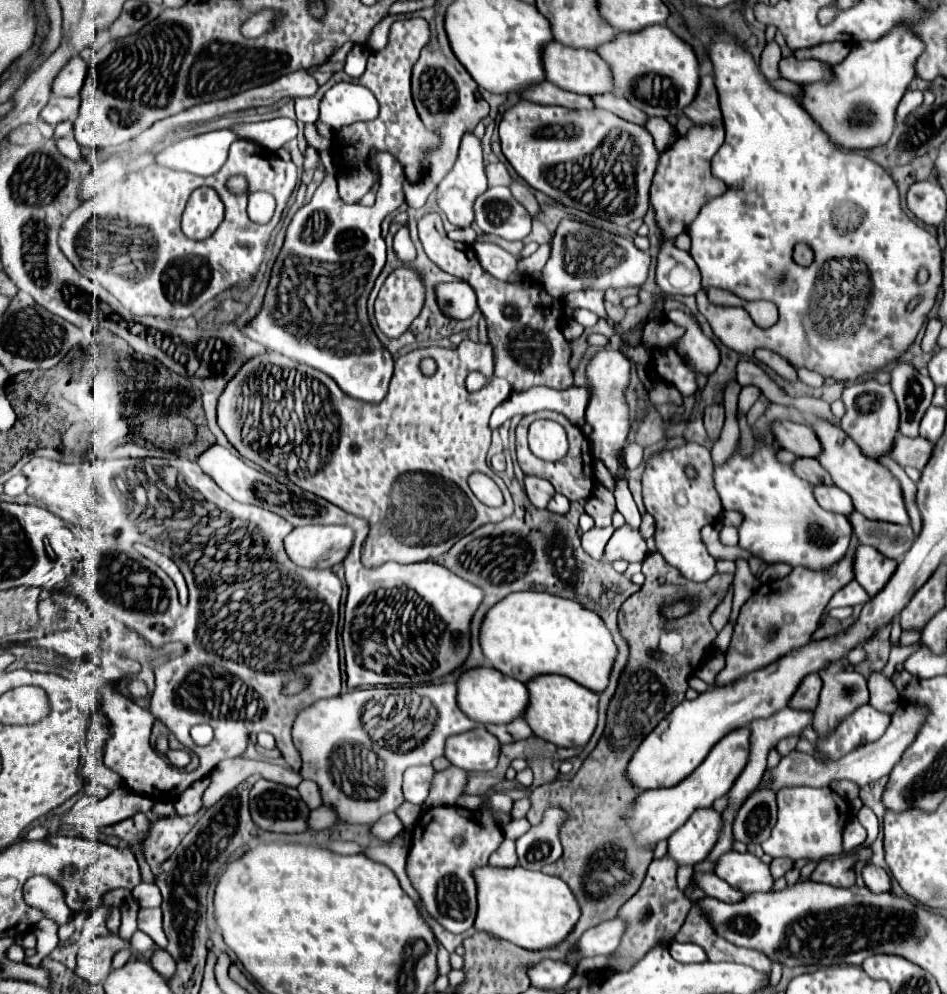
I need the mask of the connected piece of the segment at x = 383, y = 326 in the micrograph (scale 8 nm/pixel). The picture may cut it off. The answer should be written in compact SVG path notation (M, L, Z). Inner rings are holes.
M397 268L389 274L374 304L379 330L387 338L398 338L409 329L423 308L423 292L417 272Z

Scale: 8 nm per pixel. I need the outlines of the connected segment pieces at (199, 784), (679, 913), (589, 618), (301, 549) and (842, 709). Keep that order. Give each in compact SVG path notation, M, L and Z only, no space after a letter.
M209 778L197 780L195 784L191 784L175 802L175 810L177 814L195 814L201 808L201 794L203 790L209 786Z
M669 856L653 860L641 888L637 890L637 894L633 894L621 906L619 916L629 922L629 928L623 936L623 942L621 942L619 950L615 952L619 956L619 960L615 960L611 964L611 968L621 968L621 964L639 962L659 940L665 940L665 938L677 934L677 930L681 928L687 912L691 910L691 900L683 892L677 890L675 872L677 872L677 864Z
M515 592L497 602L481 626L481 648L493 668L527 684L543 674L563 674L601 694L609 686L617 644L597 612L539 592Z
M299 526L285 538L285 550L297 566L335 568L351 550L355 532L349 526Z
M839 662L827 664L819 670L823 680L823 690L819 704L815 708L813 730L819 734L829 732L835 724L851 714L855 708L869 702L867 680L859 676L851 676Z

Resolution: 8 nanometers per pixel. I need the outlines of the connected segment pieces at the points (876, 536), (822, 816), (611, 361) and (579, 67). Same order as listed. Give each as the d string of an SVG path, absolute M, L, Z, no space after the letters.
M853 512L849 516L849 522L853 526L853 534L857 536L859 544L873 546L887 558L897 560L913 544L911 526L895 526L895 524L887 524L887 522L875 522L875 520L865 518L859 512Z
M791 786L781 788L776 794L778 807L777 824L771 836L765 840L765 854L771 858L791 858L791 860L821 860L823 856L841 854L841 834L849 818L847 800L839 798L831 788L811 788L811 786Z
M603 348L599 350L587 364L585 378L587 378L587 388L589 388L589 404L585 412L585 422L593 428L589 440L591 440L591 450L593 456L603 460L605 466L611 470L613 478L621 476L621 464L619 464L619 454L625 444L627 432L629 432L629 422L631 422L631 412L629 404L625 398L625 392L629 388L629 374L631 374L631 362L617 350Z
M551 42L551 44L547 44L547 48L543 52L543 66L547 72L547 80L563 90L571 90L571 92L587 94L587 96L617 92L609 64L605 64L605 60L593 50L585 50L585 48L575 50L575 48L567 48L559 42Z

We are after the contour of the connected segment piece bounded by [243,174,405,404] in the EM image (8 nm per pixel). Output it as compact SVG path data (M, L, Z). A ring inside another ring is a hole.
M327 174L323 186L317 188L311 202L293 216L287 228L283 250L271 272L263 310L249 326L243 328L243 334L277 354L285 354L295 362L321 370L323 374L331 376L347 396L359 398L367 404L381 404L393 374L393 358L373 334L365 304L375 278L385 266L385 240L381 236L381 222L389 212L397 210L405 202L403 184L395 184L395 180L381 180L377 202L373 206L345 204L337 194L335 184L335 176Z

